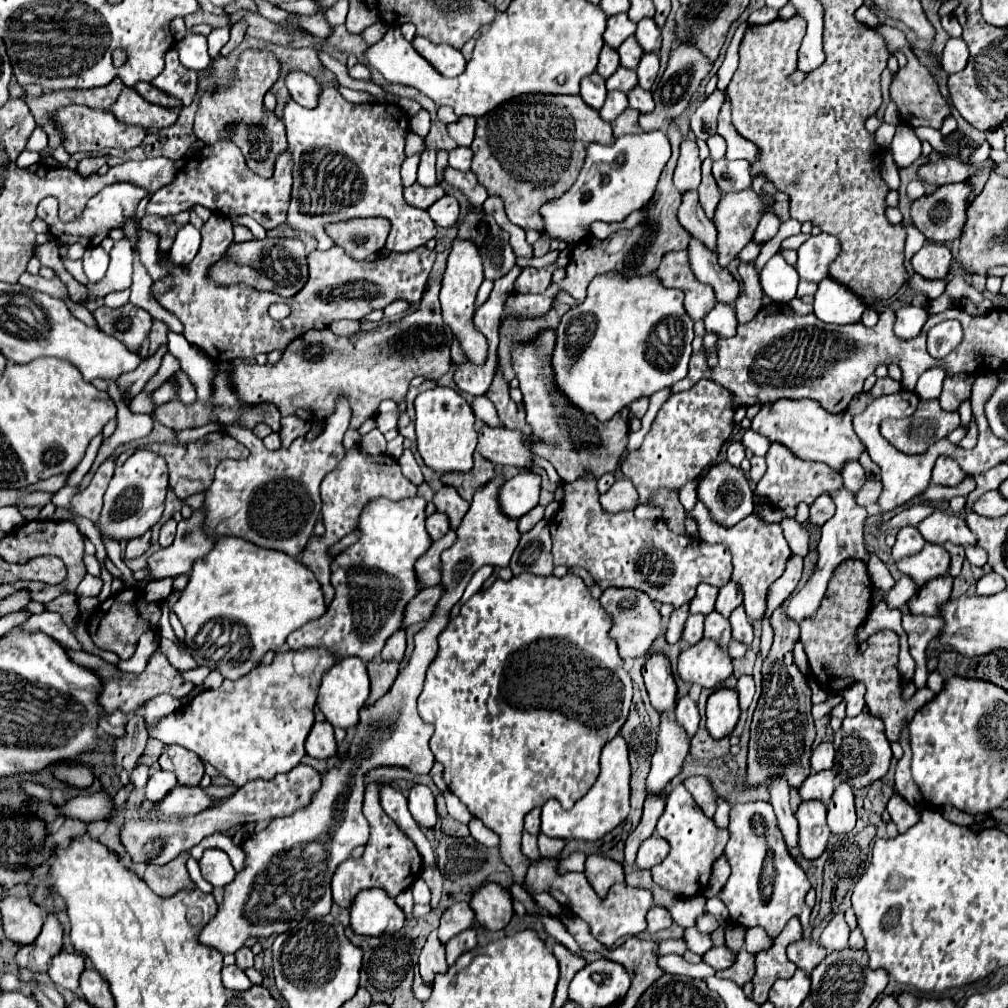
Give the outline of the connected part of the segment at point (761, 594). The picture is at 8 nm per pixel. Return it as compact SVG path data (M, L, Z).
M696 503L696 507L690 511L690 515L698 521L700 537L706 543L722 543L732 551L732 579L740 585L744 591L744 609L750 619L762 619L766 611L766 589L784 573L786 559L790 559L792 551L784 539L784 533L778 523L766 523L758 515L750 515L734 529L722 529L710 519L708 509L702 503Z

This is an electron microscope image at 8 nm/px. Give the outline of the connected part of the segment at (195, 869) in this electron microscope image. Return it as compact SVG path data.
M190 857L186 863L186 867L190 879L192 879L192 881L202 889L202 891L212 891L212 885L210 885L208 881L204 881L204 879L202 879L202 874L197 860Z

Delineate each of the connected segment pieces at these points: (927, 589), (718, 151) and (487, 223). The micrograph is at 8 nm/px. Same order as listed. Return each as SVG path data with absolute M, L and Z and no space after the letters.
M938 577L924 587L920 587L918 595L908 601L910 613L914 615L938 615L942 605L950 601L952 591L952 577Z
M716 133L714 137L710 137L710 141L706 141L706 143L708 143L708 147L710 147L710 157L712 157L714 161L726 157L726 139L724 139L720 133Z
M472 209L458 225L458 237L476 243L484 261L486 279L496 281L516 265L516 255L512 253L506 231L502 231L490 215L478 209Z

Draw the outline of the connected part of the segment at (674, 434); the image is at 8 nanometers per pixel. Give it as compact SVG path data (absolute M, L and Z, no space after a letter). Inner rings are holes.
M700 379L692 389L674 393L660 407L642 447L628 453L622 463L622 473L638 487L640 503L650 505L652 495L660 489L678 489L706 471L736 427L734 413L734 395L710 379Z

